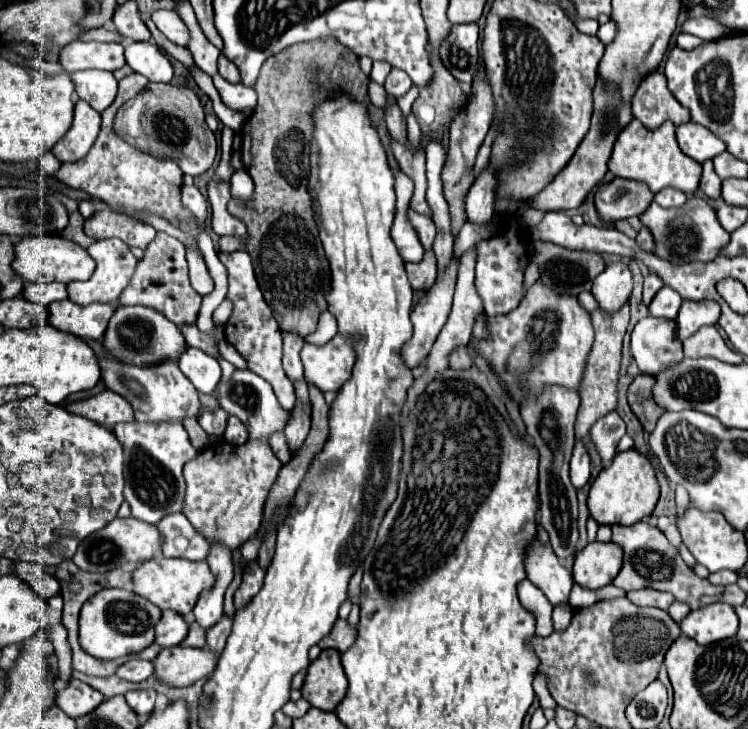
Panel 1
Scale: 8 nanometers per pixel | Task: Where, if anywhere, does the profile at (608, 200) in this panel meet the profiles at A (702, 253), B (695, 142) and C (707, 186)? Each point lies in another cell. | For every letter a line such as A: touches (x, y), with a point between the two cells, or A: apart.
A: touches (646, 208)
B: apart
C: apart

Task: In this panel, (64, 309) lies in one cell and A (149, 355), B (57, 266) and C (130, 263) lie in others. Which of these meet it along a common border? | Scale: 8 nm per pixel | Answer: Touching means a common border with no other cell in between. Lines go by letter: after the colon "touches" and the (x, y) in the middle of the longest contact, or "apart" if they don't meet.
A: touches (108, 324)
B: apart
C: touches (88, 303)

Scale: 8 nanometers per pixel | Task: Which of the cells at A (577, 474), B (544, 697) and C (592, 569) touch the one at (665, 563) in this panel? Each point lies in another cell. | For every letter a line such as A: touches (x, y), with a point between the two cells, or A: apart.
A: apart
B: apart
C: touches (623, 558)

